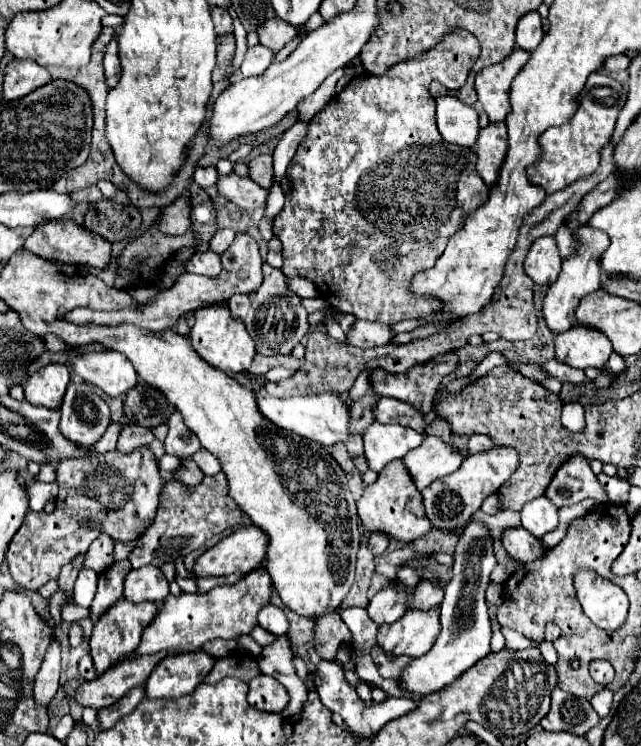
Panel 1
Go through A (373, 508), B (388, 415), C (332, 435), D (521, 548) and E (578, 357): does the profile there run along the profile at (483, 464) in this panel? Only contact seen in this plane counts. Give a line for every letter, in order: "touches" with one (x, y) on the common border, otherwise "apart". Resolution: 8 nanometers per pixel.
A: touches (424, 512)
B: apart
C: apart
D: apart
E: apart

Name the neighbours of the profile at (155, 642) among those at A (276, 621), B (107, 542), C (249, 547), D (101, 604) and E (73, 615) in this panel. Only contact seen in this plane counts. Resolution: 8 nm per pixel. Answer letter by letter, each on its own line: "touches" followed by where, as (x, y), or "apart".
A: touches (259, 610)
B: apart
C: touches (254, 570)
D: apart
E: apart

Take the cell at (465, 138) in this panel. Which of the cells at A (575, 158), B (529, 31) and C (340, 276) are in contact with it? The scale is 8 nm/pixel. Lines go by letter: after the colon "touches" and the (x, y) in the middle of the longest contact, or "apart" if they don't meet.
A: apart
B: apart
C: touches (439, 131)

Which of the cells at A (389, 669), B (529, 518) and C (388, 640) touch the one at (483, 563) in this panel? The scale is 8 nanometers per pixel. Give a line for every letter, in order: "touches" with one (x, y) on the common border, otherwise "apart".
A: touches (404, 668)
B: apart
C: touches (436, 636)

